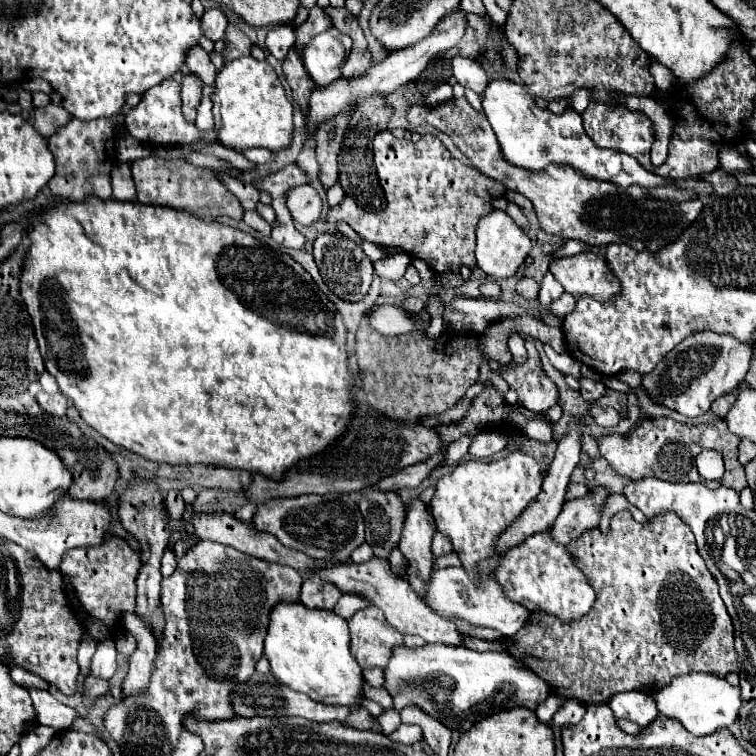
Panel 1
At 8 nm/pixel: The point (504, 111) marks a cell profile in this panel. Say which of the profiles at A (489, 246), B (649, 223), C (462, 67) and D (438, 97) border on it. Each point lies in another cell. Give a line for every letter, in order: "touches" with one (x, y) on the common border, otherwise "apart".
A: apart
B: touches (548, 164)
C: touches (485, 87)
D: apart

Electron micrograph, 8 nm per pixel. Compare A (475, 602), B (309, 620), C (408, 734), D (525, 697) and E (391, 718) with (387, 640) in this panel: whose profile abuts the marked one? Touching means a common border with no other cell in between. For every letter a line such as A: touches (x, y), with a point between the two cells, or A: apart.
A: apart
B: touches (349, 647)
C: apart
D: touches (391, 655)
E: apart

